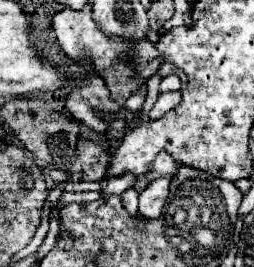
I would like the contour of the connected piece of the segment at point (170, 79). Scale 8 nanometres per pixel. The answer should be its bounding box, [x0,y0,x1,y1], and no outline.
[159,75,181,93]

